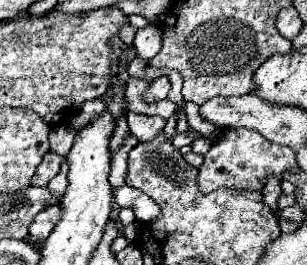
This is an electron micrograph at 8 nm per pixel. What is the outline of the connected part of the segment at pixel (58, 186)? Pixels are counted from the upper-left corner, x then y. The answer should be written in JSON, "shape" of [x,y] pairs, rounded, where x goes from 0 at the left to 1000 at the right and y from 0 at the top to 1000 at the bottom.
{"shape":[[[218,604],[205,611],[199,649],[153,694],[153,709],[160,709],[160,725],[173,732],[179,755],[192,755],[212,732],[212,709],[218,709]]]}

